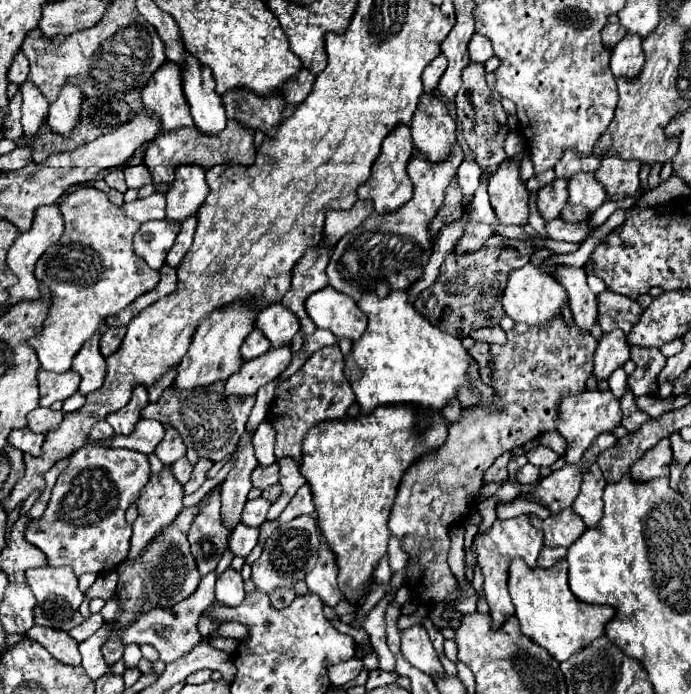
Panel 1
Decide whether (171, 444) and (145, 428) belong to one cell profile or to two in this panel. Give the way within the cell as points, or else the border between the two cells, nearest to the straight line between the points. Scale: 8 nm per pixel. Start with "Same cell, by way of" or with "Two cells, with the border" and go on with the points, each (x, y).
Two cells, with the border (154, 453), (156, 447), (161, 443), (161, 440), (164, 439), (165, 425)

